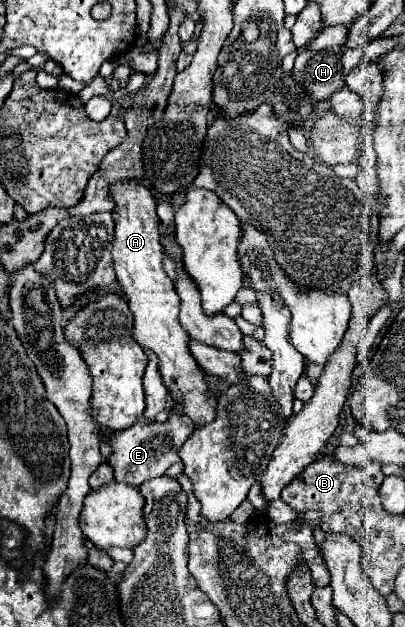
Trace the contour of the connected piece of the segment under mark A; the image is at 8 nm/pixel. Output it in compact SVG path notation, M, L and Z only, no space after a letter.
M116 180L110 184L110 198L114 202L112 218L114 218L114 248L112 248L112 262L114 262L114 272L116 280L120 284L120 290L124 292L130 310L134 314L134 340L154 352L158 356L158 372L162 376L164 386L168 388L172 400L176 404L182 404L178 408L180 414L188 416L198 428L202 424L210 424L216 418L216 404L218 404L218 394L210 392L210 386L204 380L204 370L198 368L196 360L192 358L188 350L188 334L178 322L178 310L180 310L180 300L174 288L174 282L164 274L162 270L162 244L160 244L160 218L156 216L156 200L152 198L150 190L142 186L138 180Z

